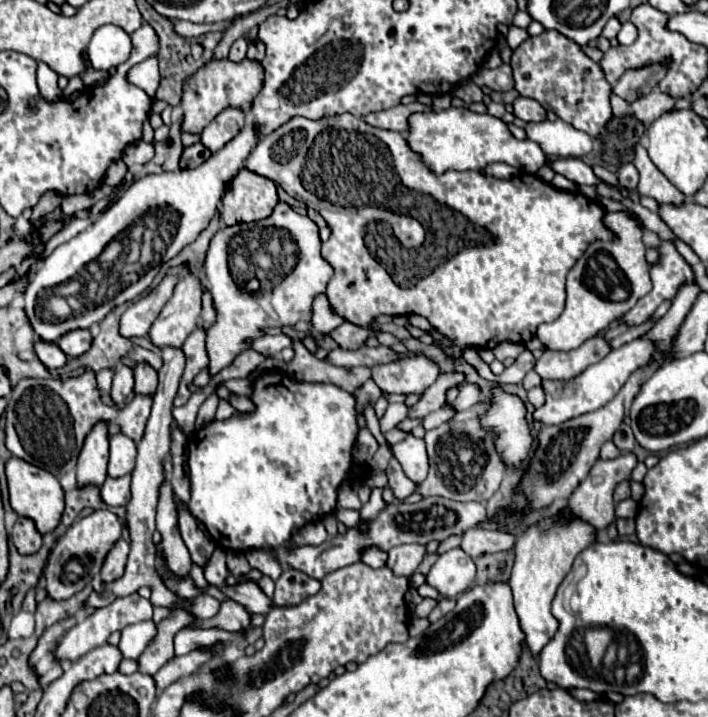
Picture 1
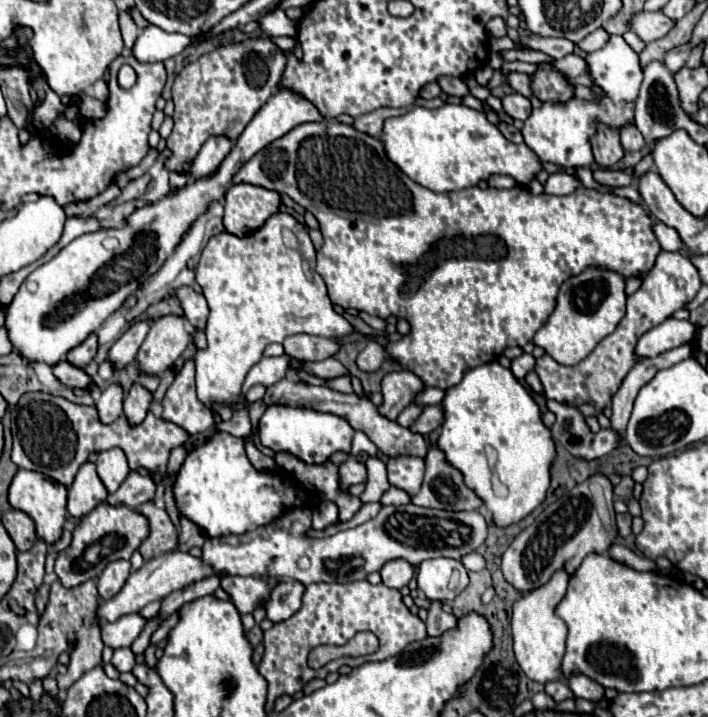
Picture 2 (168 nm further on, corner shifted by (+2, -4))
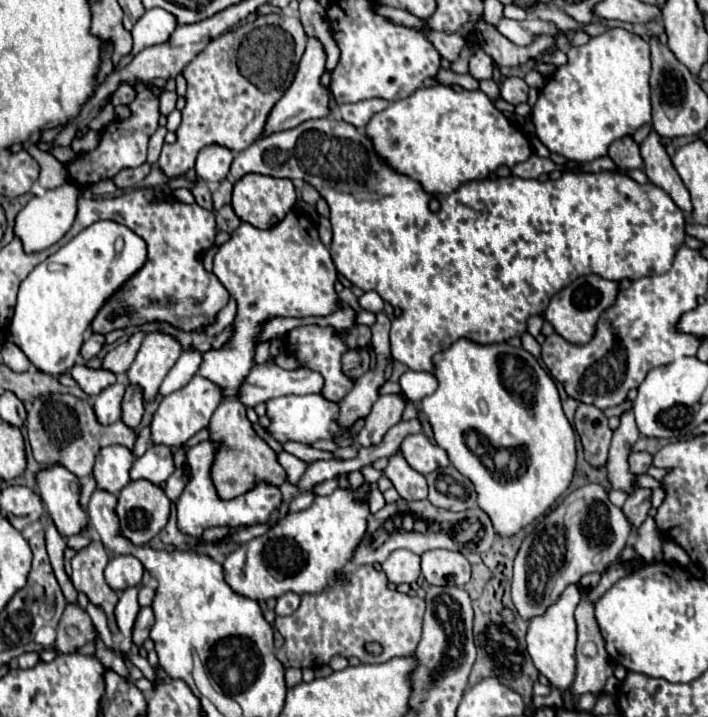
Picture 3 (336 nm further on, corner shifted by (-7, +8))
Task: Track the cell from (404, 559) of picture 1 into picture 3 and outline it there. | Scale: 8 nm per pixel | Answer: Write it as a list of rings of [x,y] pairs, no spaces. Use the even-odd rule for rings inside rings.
[[[395,550],[383,562],[383,572],[393,584],[413,584],[421,574],[421,558],[409,550]]]

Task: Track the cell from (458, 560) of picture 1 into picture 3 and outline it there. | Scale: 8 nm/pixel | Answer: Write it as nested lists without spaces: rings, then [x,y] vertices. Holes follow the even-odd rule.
[[[439,548],[421,556],[421,572],[435,586],[465,586],[471,578],[471,564],[461,552]]]

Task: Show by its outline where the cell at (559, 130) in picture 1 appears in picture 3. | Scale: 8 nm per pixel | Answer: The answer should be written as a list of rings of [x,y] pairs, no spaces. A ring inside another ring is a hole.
[[[609,28],[607,32],[591,38],[585,46],[571,48],[567,52],[569,62],[559,66],[557,72],[547,80],[539,92],[537,104],[533,106],[533,124],[539,140],[555,154],[565,156],[573,162],[591,162],[607,154],[613,140],[633,134],[639,126],[651,124],[649,104],[649,72],[651,72],[651,50],[649,42],[625,28]]]

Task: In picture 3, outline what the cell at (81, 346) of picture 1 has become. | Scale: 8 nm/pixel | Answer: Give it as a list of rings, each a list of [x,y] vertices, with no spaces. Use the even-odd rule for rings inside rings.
[[[93,332],[93,334],[83,342],[83,348],[81,348],[81,356],[83,356],[83,360],[87,362],[87,360],[91,360],[93,356],[97,356],[97,354],[101,352],[103,344],[105,344],[105,336]]]

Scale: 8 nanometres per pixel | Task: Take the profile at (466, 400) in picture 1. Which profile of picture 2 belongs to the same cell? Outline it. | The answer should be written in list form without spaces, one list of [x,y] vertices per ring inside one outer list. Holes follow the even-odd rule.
[[[426,406],[422,410],[422,414],[418,416],[418,420],[410,426],[410,430],[426,436],[432,430],[436,430],[440,424],[442,424],[442,408],[440,406]]]

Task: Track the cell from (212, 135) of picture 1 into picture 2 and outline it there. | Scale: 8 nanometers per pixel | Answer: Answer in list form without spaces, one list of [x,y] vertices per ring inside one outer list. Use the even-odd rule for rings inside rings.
[[[216,136],[216,138],[208,138],[202,146],[202,150],[198,152],[194,164],[192,164],[192,178],[208,178],[216,172],[216,168],[222,164],[222,160],[228,156],[228,152],[232,150],[232,142],[226,140],[224,136]]]

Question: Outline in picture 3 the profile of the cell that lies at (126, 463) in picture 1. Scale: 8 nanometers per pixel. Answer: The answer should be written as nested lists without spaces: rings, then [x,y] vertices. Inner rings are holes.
[[[121,444],[101,448],[93,468],[97,486],[107,492],[119,494],[119,490],[129,482],[129,470],[133,466],[133,460],[133,452]]]

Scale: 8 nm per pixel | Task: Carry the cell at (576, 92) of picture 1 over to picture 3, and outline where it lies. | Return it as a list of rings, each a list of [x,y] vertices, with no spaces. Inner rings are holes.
[[[623,136],[623,138],[613,140],[609,146],[609,158],[617,164],[617,168],[623,168],[623,170],[643,166],[643,160],[639,154],[639,144],[631,136]]]

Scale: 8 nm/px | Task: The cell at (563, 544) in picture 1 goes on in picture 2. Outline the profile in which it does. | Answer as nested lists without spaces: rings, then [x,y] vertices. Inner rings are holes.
[[[558,570],[548,584],[538,590],[532,590],[526,596],[520,596],[514,602],[512,614],[512,634],[514,634],[514,654],[524,670],[524,674],[540,684],[562,678],[562,656],[566,650],[566,624],[556,616],[556,606],[566,596],[568,576],[564,570]]]

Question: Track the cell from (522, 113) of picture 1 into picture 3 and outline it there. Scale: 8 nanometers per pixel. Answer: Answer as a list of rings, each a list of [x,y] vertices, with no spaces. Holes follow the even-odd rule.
[[[505,78],[505,84],[501,84],[501,98],[505,98],[505,102],[509,102],[513,106],[527,102],[527,94],[529,94],[529,86],[521,78]]]

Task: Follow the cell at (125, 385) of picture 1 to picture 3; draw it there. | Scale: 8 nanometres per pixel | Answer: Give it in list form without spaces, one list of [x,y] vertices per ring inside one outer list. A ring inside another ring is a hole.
[[[115,382],[97,394],[93,408],[95,408],[95,416],[101,424],[113,424],[121,418],[121,400],[123,400],[125,388],[127,388],[125,384]]]

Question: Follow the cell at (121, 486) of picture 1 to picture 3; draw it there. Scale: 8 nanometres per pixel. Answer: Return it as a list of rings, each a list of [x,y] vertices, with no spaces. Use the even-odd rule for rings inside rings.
[[[153,444],[143,456],[139,456],[131,468],[131,480],[149,480],[151,484],[163,484],[169,474],[173,474],[171,448],[163,444]]]

